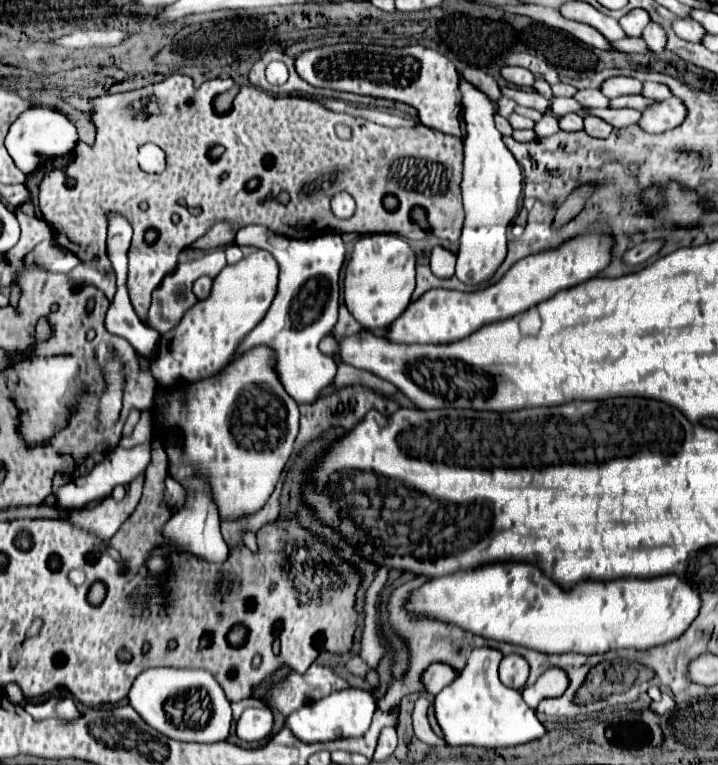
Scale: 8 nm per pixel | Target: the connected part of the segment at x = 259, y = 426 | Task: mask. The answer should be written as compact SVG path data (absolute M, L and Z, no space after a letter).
M254 346L240 358L230 362L212 378L204 378L182 388L174 388L170 396L164 392L164 406L156 404L152 412L152 424L158 432L168 428L180 428L184 436L182 462L192 468L192 476L204 480L210 488L212 500L218 506L220 520L240 520L256 514L270 494L274 492L280 474L294 450L298 434L298 404L284 390L276 372L276 352L270 346Z

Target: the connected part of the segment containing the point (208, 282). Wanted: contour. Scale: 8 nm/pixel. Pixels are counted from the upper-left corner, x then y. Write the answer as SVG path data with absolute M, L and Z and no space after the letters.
M202 276L202 278L198 278L198 280L194 282L192 292L196 294L196 298L206 298L206 296L208 296L208 292L210 292L210 286L212 286L212 278Z

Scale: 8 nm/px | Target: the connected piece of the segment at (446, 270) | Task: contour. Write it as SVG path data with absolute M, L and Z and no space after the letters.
M436 246L432 248L432 256L430 256L430 268L436 276L440 278L450 278L454 276L454 264L456 264L456 254L452 254L450 250Z

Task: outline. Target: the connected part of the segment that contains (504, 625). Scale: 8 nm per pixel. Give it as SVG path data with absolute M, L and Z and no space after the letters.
M502 562L484 566L480 570L468 570L464 574L456 572L444 578L428 580L420 588L412 590L406 600L406 610L418 618L430 618L436 622L452 624L462 630L468 630L476 636L502 640L510 644L520 644L524 648L560 654L560 652L578 652L578 654L604 654L608 650L620 648L636 648L648 650L652 646L666 644L676 640L690 622L698 616L700 596L694 592L686 582L678 576L660 576L652 580L638 580L638 578L624 578L612 582L580 582L574 586L572 592L562 590L550 578L542 574L540 568L524 562Z

